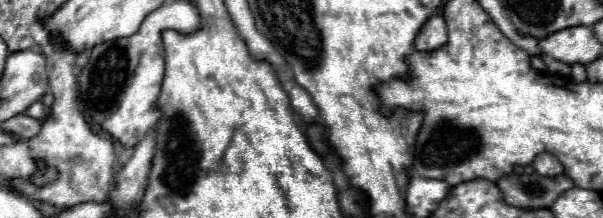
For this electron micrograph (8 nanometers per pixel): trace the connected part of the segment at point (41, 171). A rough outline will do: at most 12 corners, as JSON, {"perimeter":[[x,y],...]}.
{"perimeter":[[37,160],[29,182],[45,186],[57,180],[57,170]]}

